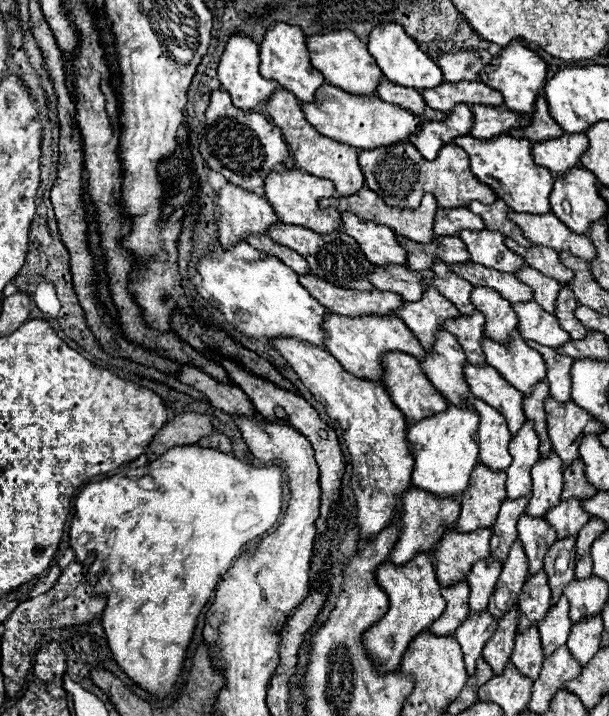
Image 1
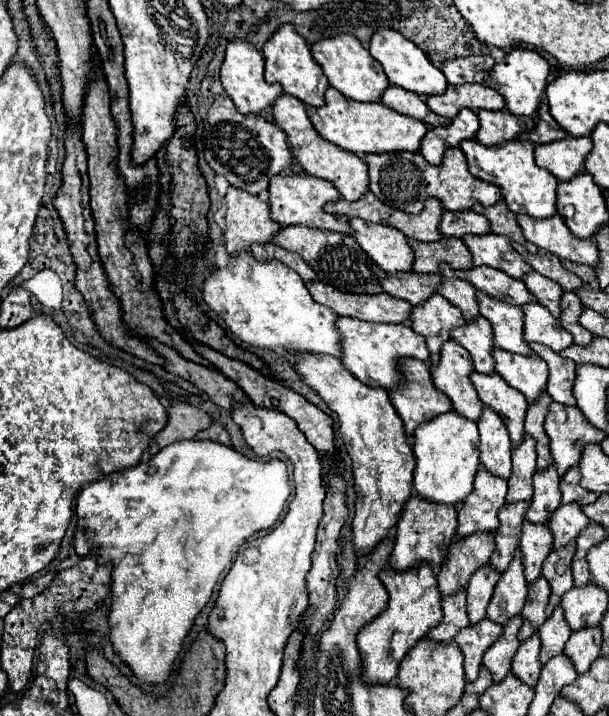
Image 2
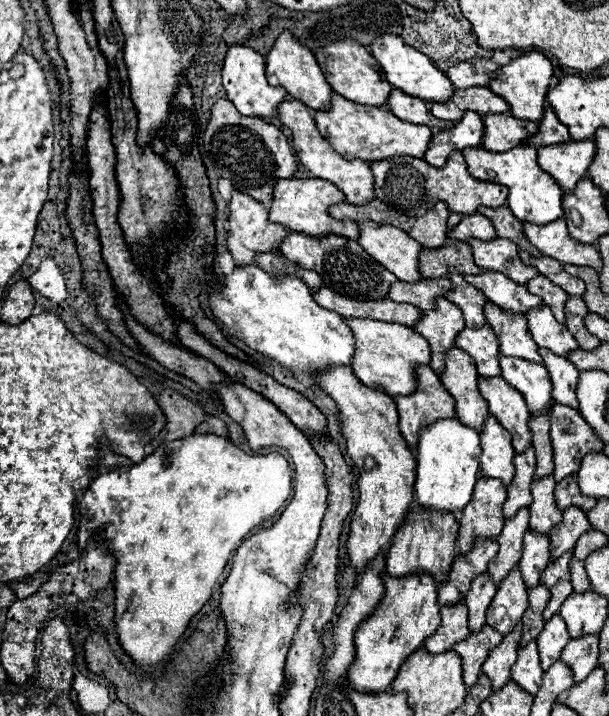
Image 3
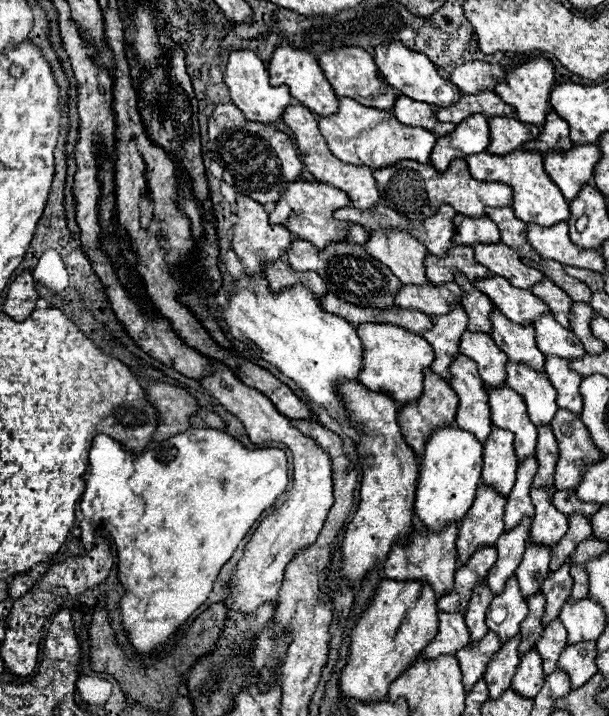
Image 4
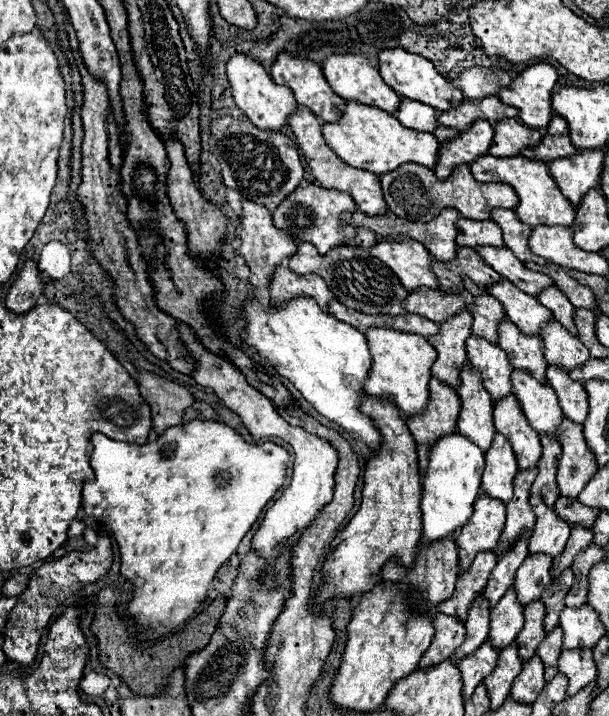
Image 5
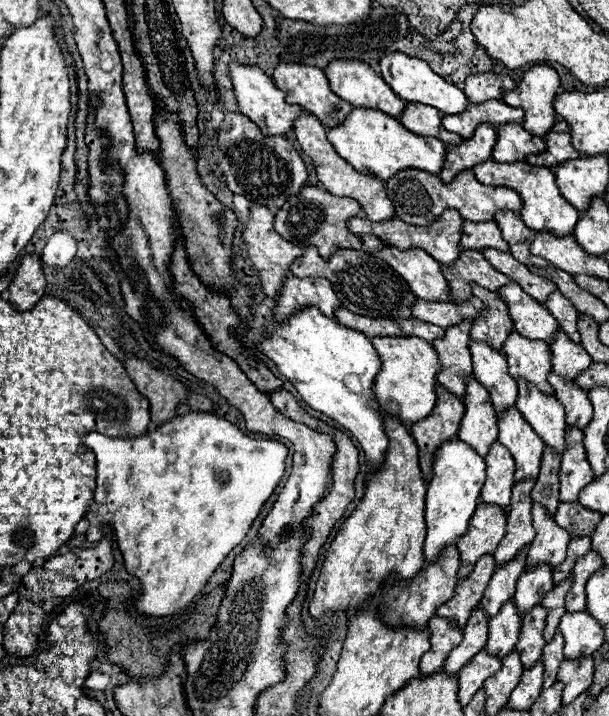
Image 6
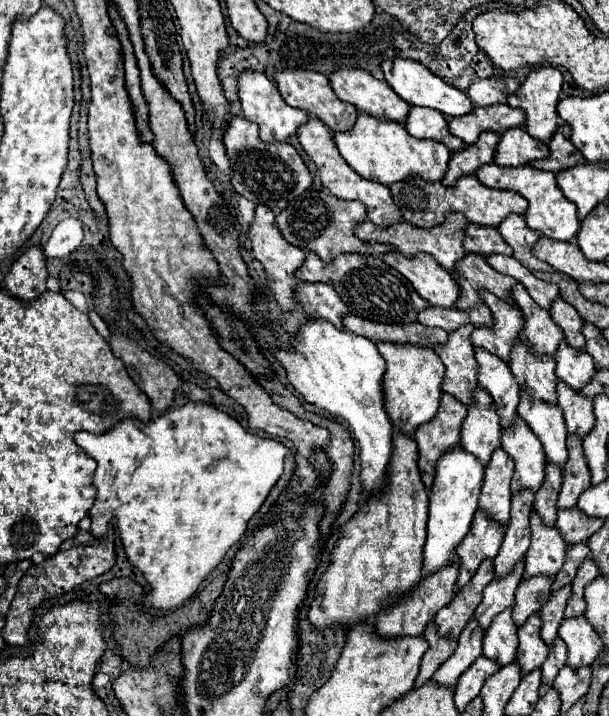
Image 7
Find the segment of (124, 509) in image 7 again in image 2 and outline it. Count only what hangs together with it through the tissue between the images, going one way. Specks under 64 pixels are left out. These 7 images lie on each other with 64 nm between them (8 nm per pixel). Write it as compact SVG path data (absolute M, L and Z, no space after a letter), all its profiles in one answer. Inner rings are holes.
M180 440L180 442L168 444L148 462L142 462L138 466L132 466L132 468L126 468L126 470L120 470L120 472L114 472L114 474L108 474L104 480L94 482L80 492L78 504L76 504L78 526L76 526L76 534L74 534L74 548L80 556L86 556L90 552L90 548L96 546L96 548L100 548L98 550L100 560L114 564L114 570L112 570L112 600L114 602L112 602L110 618L108 618L110 638L112 638L112 644L114 644L114 652L130 666L130 670L138 678L142 678L146 684L164 682L164 678L168 680L168 676L174 670L176 658L182 650L184 638L190 632L198 612L208 604L220 574L232 564L236 550L246 542L248 536L252 536L258 530L270 528L278 520L288 496L290 496L288 466L282 460L272 458L268 462L256 462L256 460L250 460L244 454L236 452L232 446L224 446L224 444L214 442L214 440Z

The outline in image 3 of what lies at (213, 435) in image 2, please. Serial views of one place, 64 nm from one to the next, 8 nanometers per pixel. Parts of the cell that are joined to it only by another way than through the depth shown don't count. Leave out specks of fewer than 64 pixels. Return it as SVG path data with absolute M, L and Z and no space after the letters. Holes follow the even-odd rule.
M206 414L206 424L200 424L200 426L196 428L196 432L202 432L202 434L218 434L218 436L228 438L226 424L224 424L220 418L210 416L210 414Z

